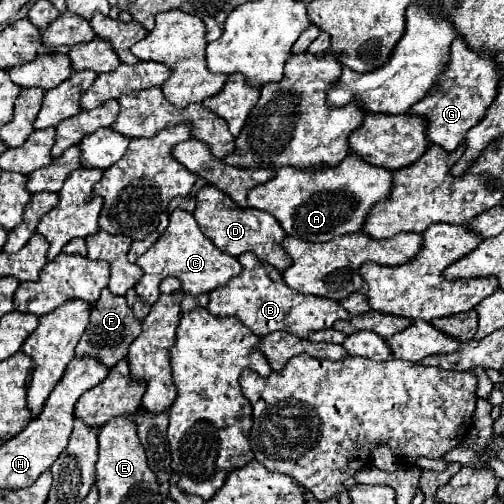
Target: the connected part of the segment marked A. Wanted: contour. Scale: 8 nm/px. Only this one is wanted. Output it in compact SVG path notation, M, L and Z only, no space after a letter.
M348 155L340 165L318 171L300 171L294 167L278 169L270 181L248 191L248 207L274 215L290 237L324 243L340 235L362 231L368 211L374 203L386 199L390 189L392 171Z

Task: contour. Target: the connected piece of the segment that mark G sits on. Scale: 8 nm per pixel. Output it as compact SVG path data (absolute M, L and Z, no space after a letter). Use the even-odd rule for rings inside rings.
M456 37L450 45L450 59L446 63L444 75L438 77L434 89L430 89L416 105L412 105L408 113L426 119L428 143L432 141L432 145L438 145L444 151L454 151L464 141L468 129L486 115L486 109L492 105L498 93L500 77L502 73L498 71L492 57L480 53L476 55L476 51L468 49L468 45L460 37ZM446 81L450 81L454 87L444 89Z

